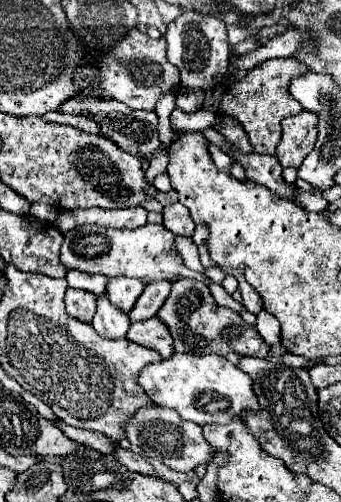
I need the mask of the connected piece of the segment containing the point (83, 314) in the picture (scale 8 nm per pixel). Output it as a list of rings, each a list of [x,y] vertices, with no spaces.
[[[69,287],[65,293],[65,305],[67,305],[67,313],[71,317],[89,323],[95,315],[95,309],[97,309],[97,297],[89,291]]]

